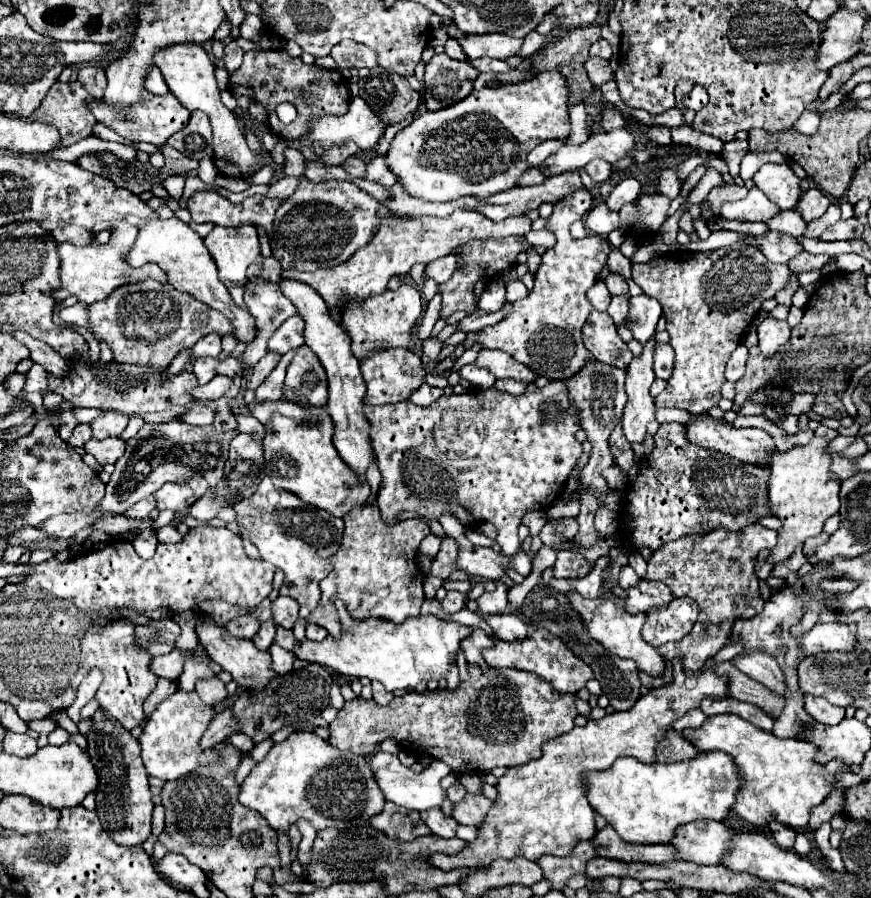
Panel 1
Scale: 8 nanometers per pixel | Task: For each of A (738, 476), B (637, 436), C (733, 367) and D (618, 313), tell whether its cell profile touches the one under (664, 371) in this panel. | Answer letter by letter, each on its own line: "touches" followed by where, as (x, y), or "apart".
A: apart
B: touches (653, 361)
C: apart
D: apart

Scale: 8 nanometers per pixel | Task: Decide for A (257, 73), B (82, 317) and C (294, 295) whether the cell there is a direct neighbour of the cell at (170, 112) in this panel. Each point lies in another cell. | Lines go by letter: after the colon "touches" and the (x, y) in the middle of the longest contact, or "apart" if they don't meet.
A: apart
B: apart
C: apart

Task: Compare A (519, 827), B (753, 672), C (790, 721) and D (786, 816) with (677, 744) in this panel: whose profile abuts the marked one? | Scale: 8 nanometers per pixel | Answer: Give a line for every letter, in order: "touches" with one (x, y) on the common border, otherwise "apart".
A: touches (660, 742)
B: apart
C: apart
D: touches (690, 742)

